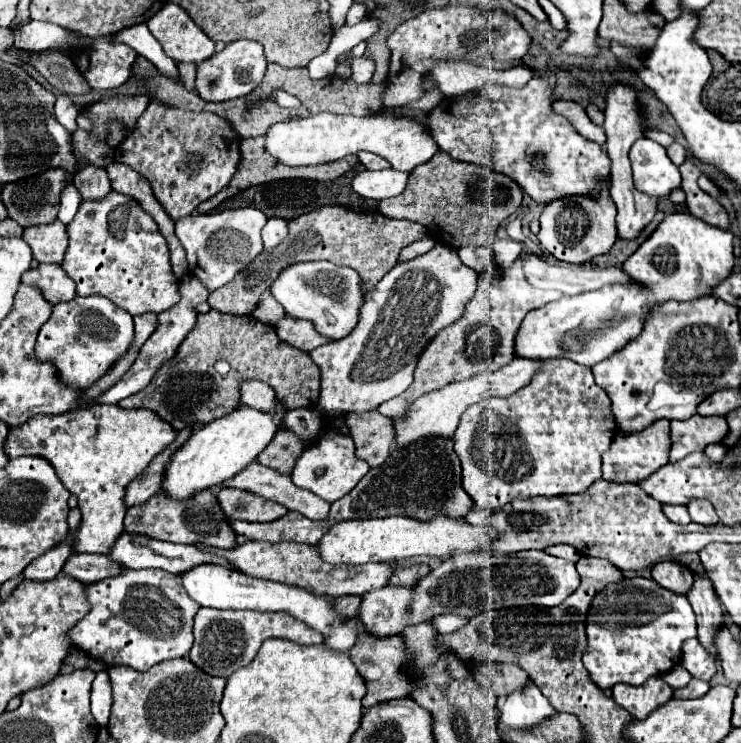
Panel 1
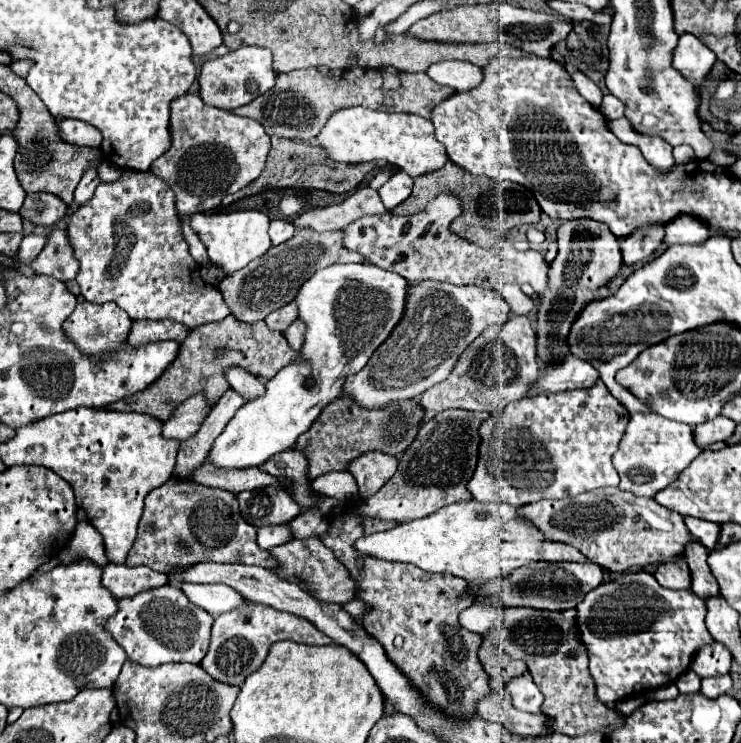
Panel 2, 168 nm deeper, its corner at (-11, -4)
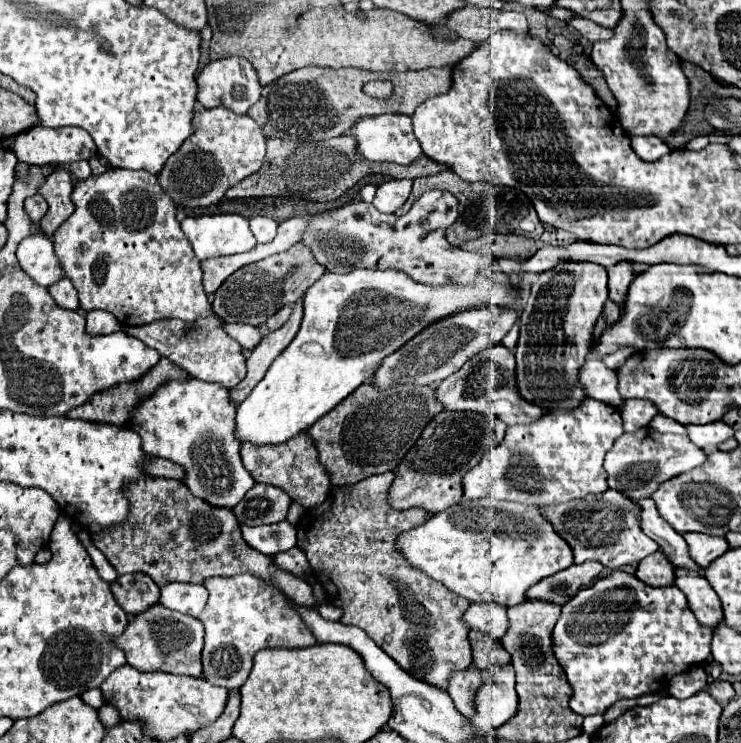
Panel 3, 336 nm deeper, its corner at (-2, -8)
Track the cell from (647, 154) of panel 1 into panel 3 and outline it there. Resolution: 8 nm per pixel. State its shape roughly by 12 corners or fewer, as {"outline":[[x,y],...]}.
{"outline":[[629,137],[643,161],[657,161],[671,151],[655,137]]}

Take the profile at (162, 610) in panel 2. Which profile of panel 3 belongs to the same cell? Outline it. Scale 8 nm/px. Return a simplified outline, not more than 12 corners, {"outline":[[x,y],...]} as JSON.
{"outline":[[161,603],[113,643],[139,671],[201,677],[203,623]]}

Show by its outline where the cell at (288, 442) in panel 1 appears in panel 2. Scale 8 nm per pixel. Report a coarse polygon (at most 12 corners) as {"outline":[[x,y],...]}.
{"outline":[[340,397],[296,447],[308,477],[368,451],[400,459],[424,411],[416,399],[364,411]]}

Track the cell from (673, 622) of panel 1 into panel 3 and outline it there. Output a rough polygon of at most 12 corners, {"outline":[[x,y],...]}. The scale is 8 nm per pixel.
{"outline":[[613,571],[553,649],[583,717],[665,693],[713,633],[675,587]]}

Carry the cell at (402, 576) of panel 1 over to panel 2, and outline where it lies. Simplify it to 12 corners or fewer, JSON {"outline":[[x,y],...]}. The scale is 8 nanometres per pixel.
{"outline":[[326,517],[320,537],[368,605],[360,623],[428,701],[476,715],[490,693],[474,603],[454,575],[360,555],[398,525]]}

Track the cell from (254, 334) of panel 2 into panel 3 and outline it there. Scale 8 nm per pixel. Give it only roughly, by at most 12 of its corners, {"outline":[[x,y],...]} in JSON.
{"outline":[[161,357],[135,383],[93,395],[67,417],[125,425],[163,383],[191,379]]}

